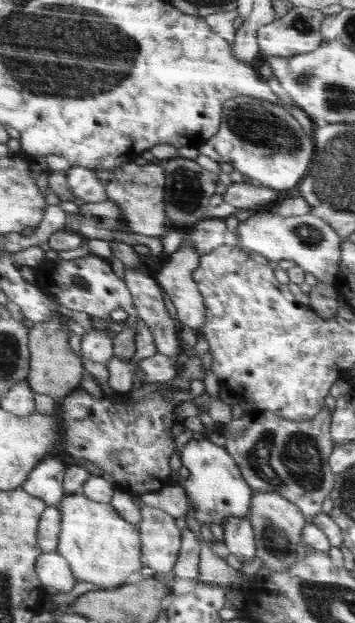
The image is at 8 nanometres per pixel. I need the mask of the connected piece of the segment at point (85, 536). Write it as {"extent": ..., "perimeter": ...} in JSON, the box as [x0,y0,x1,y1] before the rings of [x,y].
{"extent":[56,494,144,589],"perimeter":[[[66,494],[57,508],[61,513],[60,533],[56,551],[66,559],[80,581],[116,589],[128,583],[133,571],[144,566],[139,530],[126,521],[110,503],[88,499],[84,494]]]}

